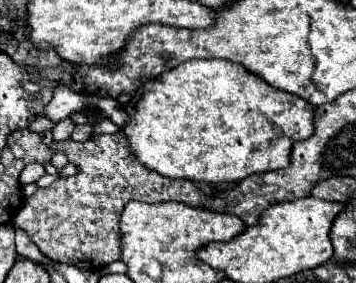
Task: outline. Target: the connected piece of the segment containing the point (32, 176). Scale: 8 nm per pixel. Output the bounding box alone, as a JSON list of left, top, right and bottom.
[21,164,45,186]

